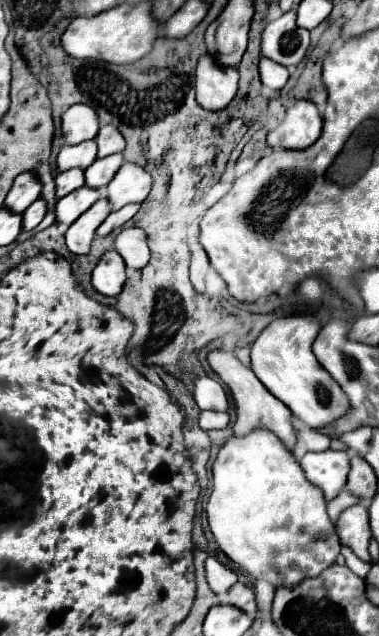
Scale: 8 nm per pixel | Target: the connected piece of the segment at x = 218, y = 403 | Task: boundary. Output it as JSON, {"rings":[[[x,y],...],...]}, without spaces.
{"rings":[[[204,376],[194,382],[194,400],[202,410],[228,412],[228,396],[218,380]]]}

